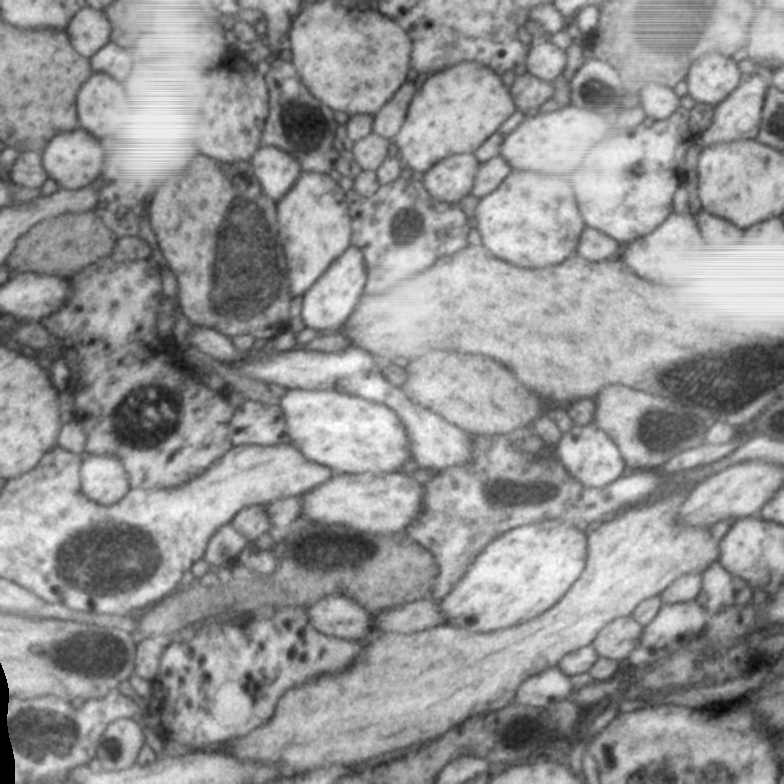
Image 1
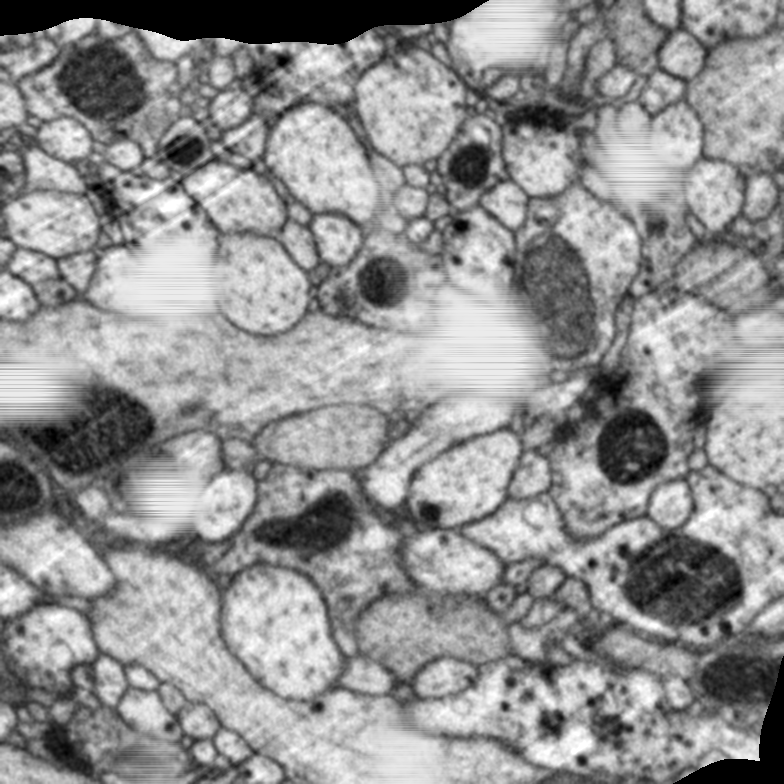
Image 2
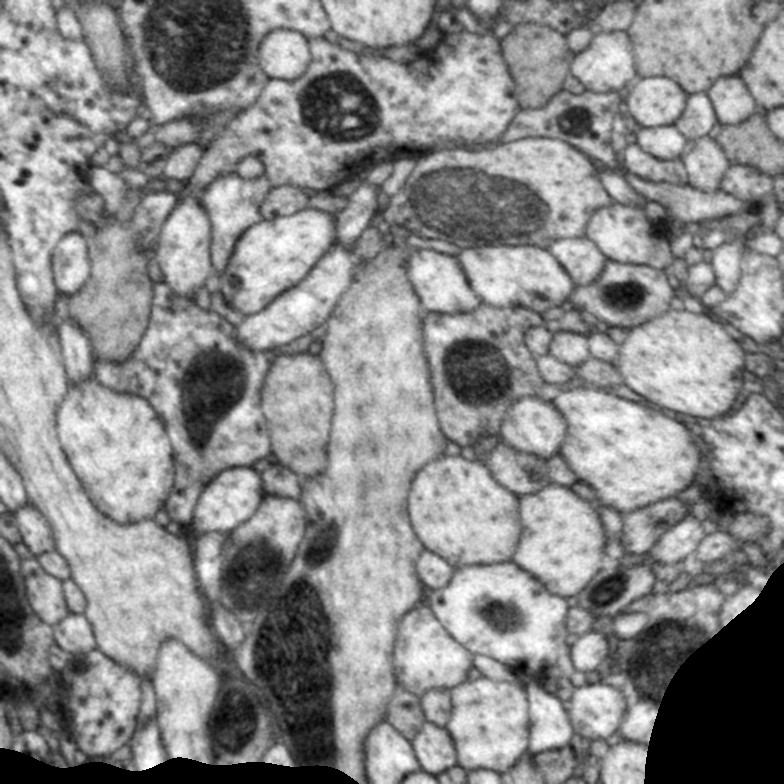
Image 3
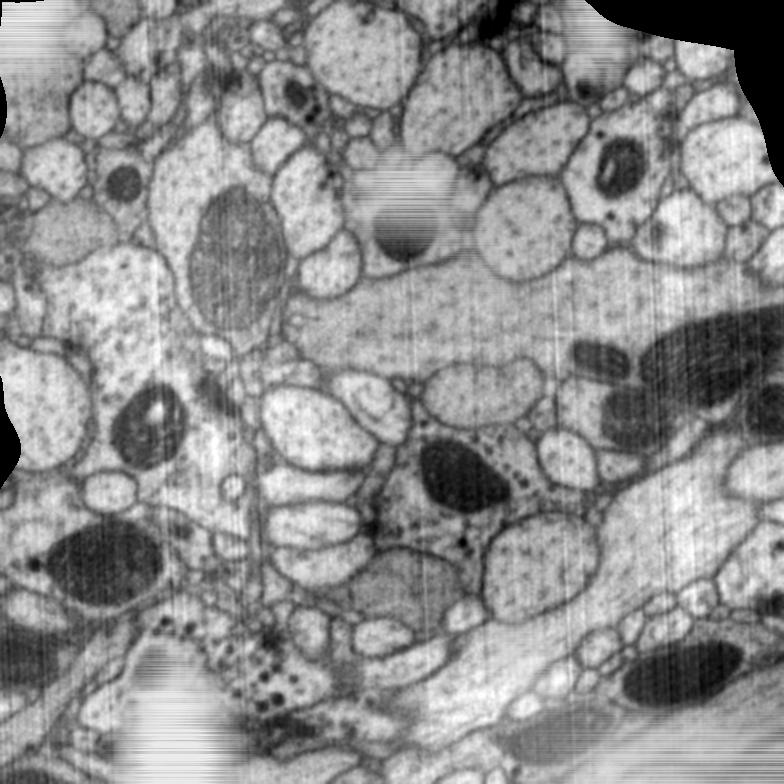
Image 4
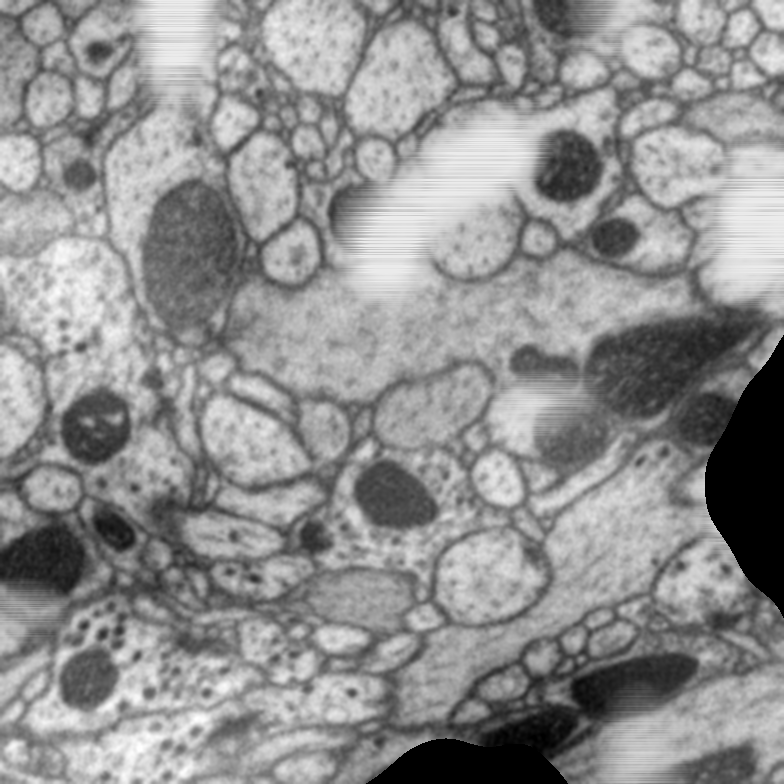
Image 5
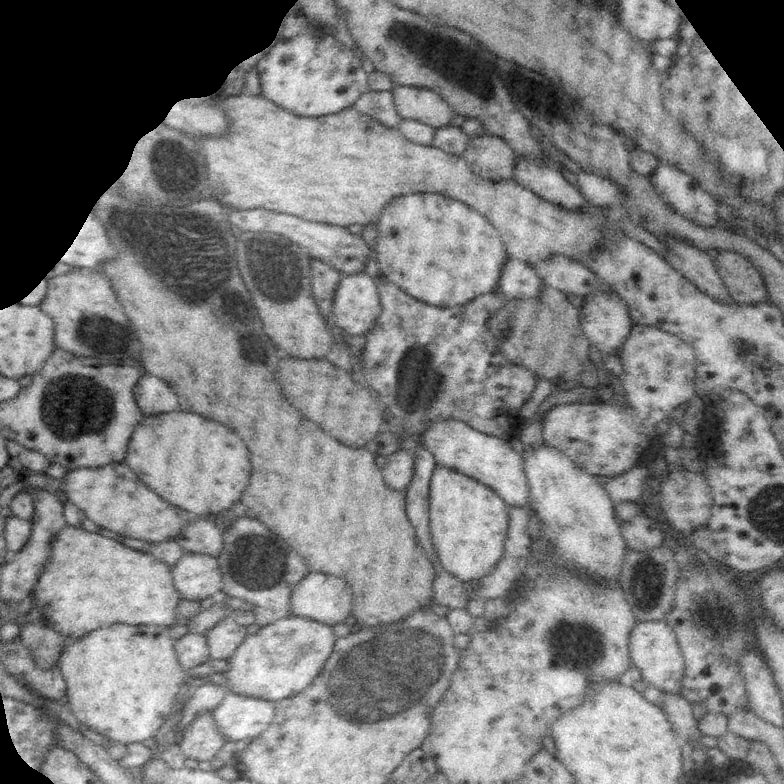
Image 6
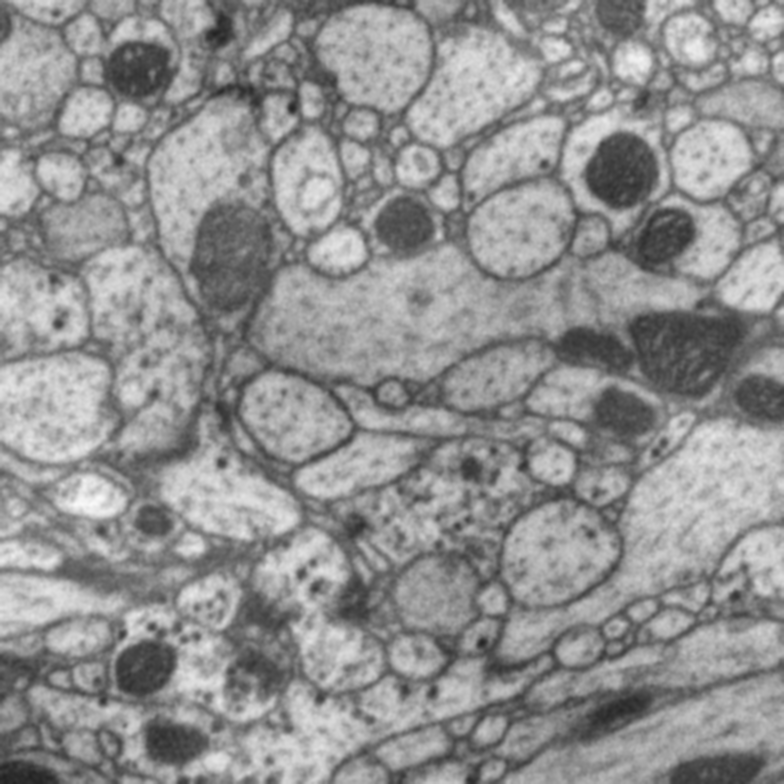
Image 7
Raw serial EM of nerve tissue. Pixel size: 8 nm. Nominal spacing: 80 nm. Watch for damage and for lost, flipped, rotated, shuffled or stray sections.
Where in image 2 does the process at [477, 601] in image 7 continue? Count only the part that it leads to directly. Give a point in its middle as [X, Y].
[360, 675]

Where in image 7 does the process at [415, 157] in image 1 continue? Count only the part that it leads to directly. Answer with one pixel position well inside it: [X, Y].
[479, 74]

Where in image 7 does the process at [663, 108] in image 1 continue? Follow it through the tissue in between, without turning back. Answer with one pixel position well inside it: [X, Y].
[631, 61]

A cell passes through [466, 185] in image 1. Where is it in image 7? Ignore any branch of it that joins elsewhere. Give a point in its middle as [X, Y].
[416, 166]

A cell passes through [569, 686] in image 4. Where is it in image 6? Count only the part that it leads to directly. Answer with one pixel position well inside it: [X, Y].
[544, 179]

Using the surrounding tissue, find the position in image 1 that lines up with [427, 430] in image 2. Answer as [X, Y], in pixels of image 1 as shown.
[377, 379]

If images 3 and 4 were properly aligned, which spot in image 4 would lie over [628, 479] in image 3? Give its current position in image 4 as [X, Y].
[486, 103]

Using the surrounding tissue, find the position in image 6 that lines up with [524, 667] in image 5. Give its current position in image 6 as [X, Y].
[507, 161]

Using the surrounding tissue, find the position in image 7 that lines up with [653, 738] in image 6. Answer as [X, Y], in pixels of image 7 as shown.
[32, 445]

